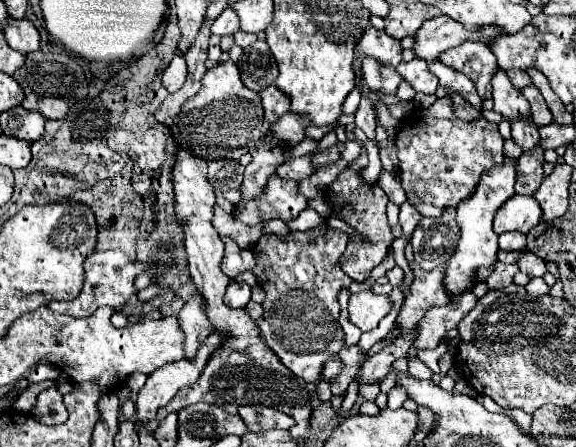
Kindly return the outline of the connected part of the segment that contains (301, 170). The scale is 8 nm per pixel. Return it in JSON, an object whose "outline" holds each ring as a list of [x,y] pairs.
{"outline":[[[308,153],[304,157],[298,157],[298,159],[292,159],[292,161],[286,161],[284,165],[280,165],[276,175],[280,175],[282,179],[296,179],[296,181],[308,179],[314,173],[310,157],[312,157],[312,153]]]}

